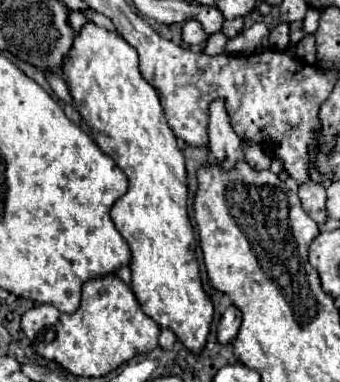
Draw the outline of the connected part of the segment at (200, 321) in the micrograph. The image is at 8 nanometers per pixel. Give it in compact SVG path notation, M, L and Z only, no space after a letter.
M94 23L84 25L84 29L74 39L72 51L66 57L64 75L74 97L74 107L80 111L98 147L110 155L118 167L128 177L128 191L112 207L112 221L120 235L128 241L132 251L132 291L142 307L142 311L152 317L160 327L168 327L184 343L184 347L198 355L208 339L214 305L208 293L202 289L198 261L194 257L196 239L194 229L188 219L188 179L184 155L176 143L176 135L166 123L156 89L142 77L138 69L138 53L120 35L110 33Z

